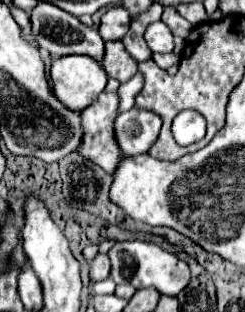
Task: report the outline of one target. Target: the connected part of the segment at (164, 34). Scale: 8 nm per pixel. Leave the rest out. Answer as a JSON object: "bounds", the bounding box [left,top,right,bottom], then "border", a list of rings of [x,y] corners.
{"bounds":[145,21,175,53],"border":[[[163,21],[151,23],[145,31],[145,41],[153,53],[171,53],[175,49],[175,39]]]}

